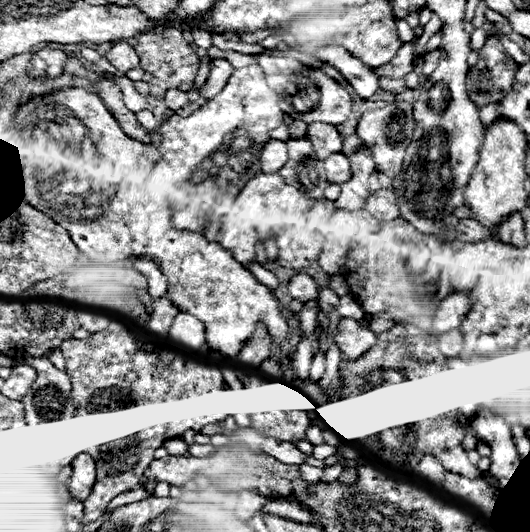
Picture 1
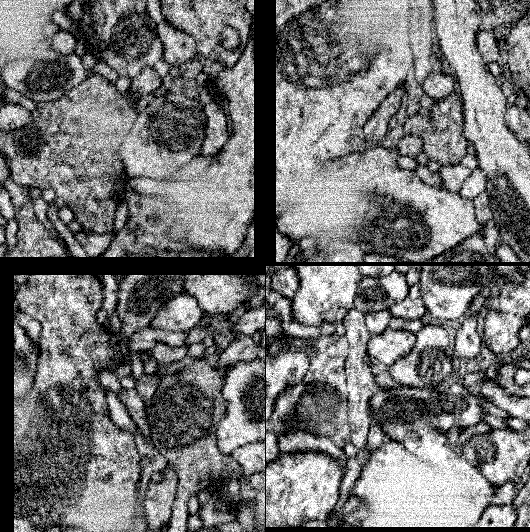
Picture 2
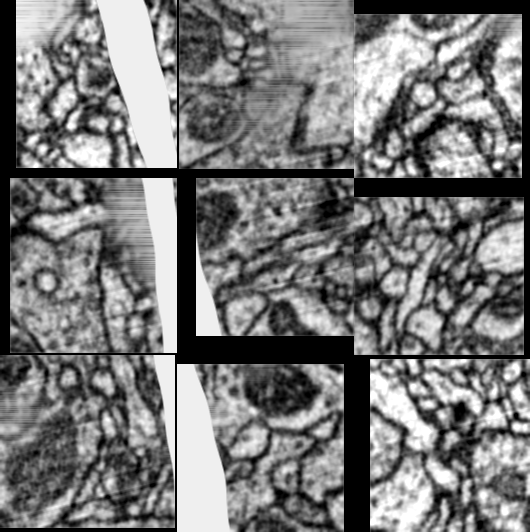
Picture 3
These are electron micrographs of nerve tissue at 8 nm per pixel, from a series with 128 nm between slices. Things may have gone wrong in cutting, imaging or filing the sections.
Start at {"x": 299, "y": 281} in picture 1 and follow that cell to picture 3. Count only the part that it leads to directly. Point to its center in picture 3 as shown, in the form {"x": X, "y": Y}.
{"x": 239, "y": 314}

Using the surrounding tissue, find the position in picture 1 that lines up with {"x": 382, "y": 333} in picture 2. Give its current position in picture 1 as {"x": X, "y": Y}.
{"x": 348, "y": 165}

